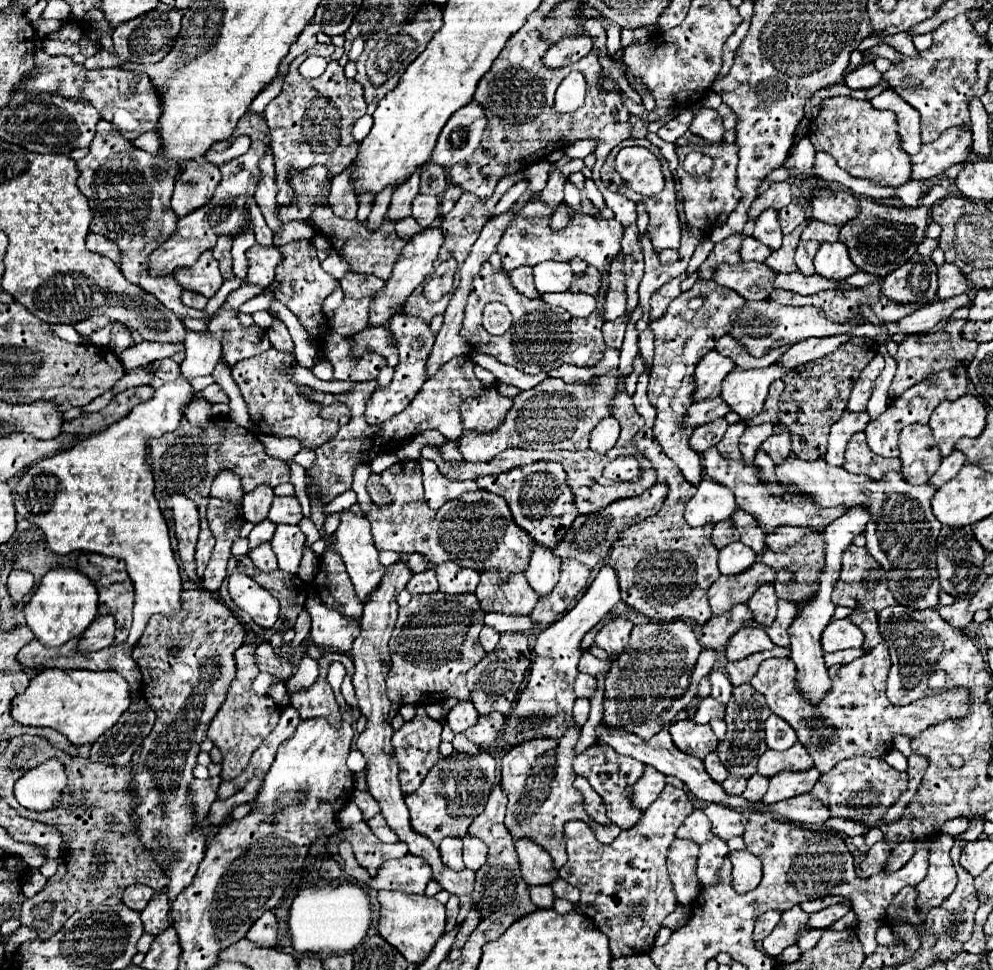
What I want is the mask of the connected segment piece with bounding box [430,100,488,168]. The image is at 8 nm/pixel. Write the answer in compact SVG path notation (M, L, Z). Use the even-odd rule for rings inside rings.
M472 100L470 104L462 106L442 128L430 162L442 168L452 168L458 162L464 162L476 152L486 126L488 120L482 104Z

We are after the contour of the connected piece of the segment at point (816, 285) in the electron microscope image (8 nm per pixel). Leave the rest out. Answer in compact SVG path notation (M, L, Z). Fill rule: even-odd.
M790 272L790 274L776 274L774 276L774 288L792 290L798 294L816 294L820 290L836 290L842 284L842 280L826 280L824 276L810 274L804 276L802 272Z

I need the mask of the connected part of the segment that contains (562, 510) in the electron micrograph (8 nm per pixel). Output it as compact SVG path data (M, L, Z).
M532 462L498 476L480 476L476 478L476 484L484 490L500 494L508 502L518 526L524 528L542 546L558 544L558 540L562 540L566 534L566 528L570 528L578 516L574 492L566 484L566 472L558 462Z

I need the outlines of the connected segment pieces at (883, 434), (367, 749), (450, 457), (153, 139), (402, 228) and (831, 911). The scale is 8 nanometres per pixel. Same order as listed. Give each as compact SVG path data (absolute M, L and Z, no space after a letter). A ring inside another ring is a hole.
M884 412L866 426L866 440L874 454L898 456L898 434L906 424L928 424L930 412Z
M398 560L396 564L390 566L390 572L386 572L386 580L382 580L382 584L378 586L378 592L374 592L374 596L370 596L370 600L364 604L364 616L360 622L360 634L356 636L354 644L352 644L352 662L356 666L354 672L354 688L356 688L356 698L358 698L358 708L366 718L366 730L358 736L356 740L356 748L364 754L368 766L366 766L366 782L368 782L368 790L370 794L378 800L384 818L388 820L390 828L394 828L394 832L398 834L400 842L408 844L410 854L422 856L432 872L434 872L434 880L440 882L440 886L444 890L448 890L450 894L456 894L462 902L462 910L458 914L458 922L462 922L462 918L474 910L474 900L472 900L472 890L474 890L474 872L472 870L462 870L462 872L454 872L450 868L446 868L440 862L440 852L438 848L422 834L414 832L410 826L410 814L408 808L404 804L404 794L400 790L400 780L398 780L398 760L394 756L394 748L392 748L392 734L394 728L390 726L390 710L392 704L386 696L386 674L382 672L382 660L390 660L390 652L388 652L388 640L392 634L392 628L396 624L396 614L398 614L398 604L396 604L396 596L406 588L408 580L410 580L412 572L406 568L406 564L402 560Z
M450 442L450 444L442 444L442 446L440 446L442 458L444 458L446 462L462 462L462 458L460 458L460 454L458 454L456 446L458 446L456 442Z
M146 132L146 134L138 136L132 144L134 144L136 148L150 153L156 153L161 148L160 136L158 136L158 132Z
M402 218L402 220L398 220L396 230L398 230L398 234L404 236L404 240L408 240L414 232L420 232L422 226L418 226L418 223L414 222L412 218Z
M834 904L830 908L824 908L816 914L810 916L810 928L830 928L838 918L842 918L844 914L848 914L852 910L852 904Z

